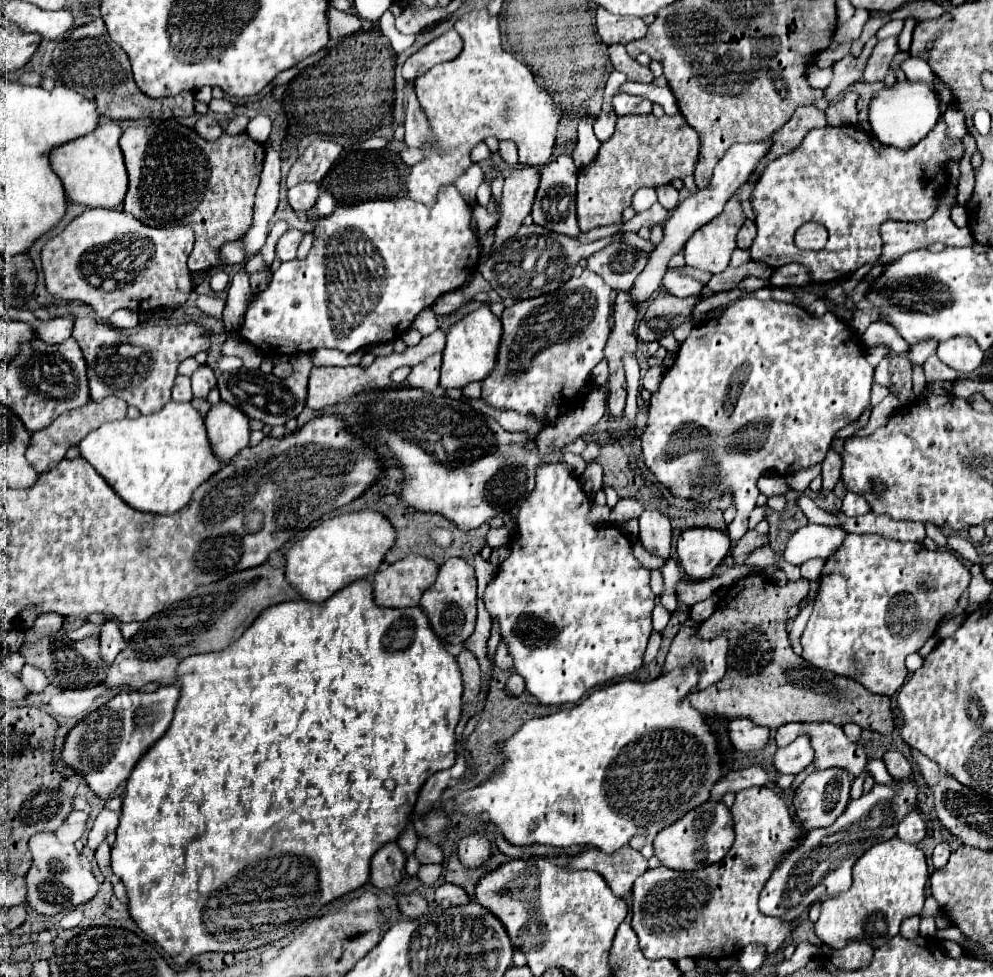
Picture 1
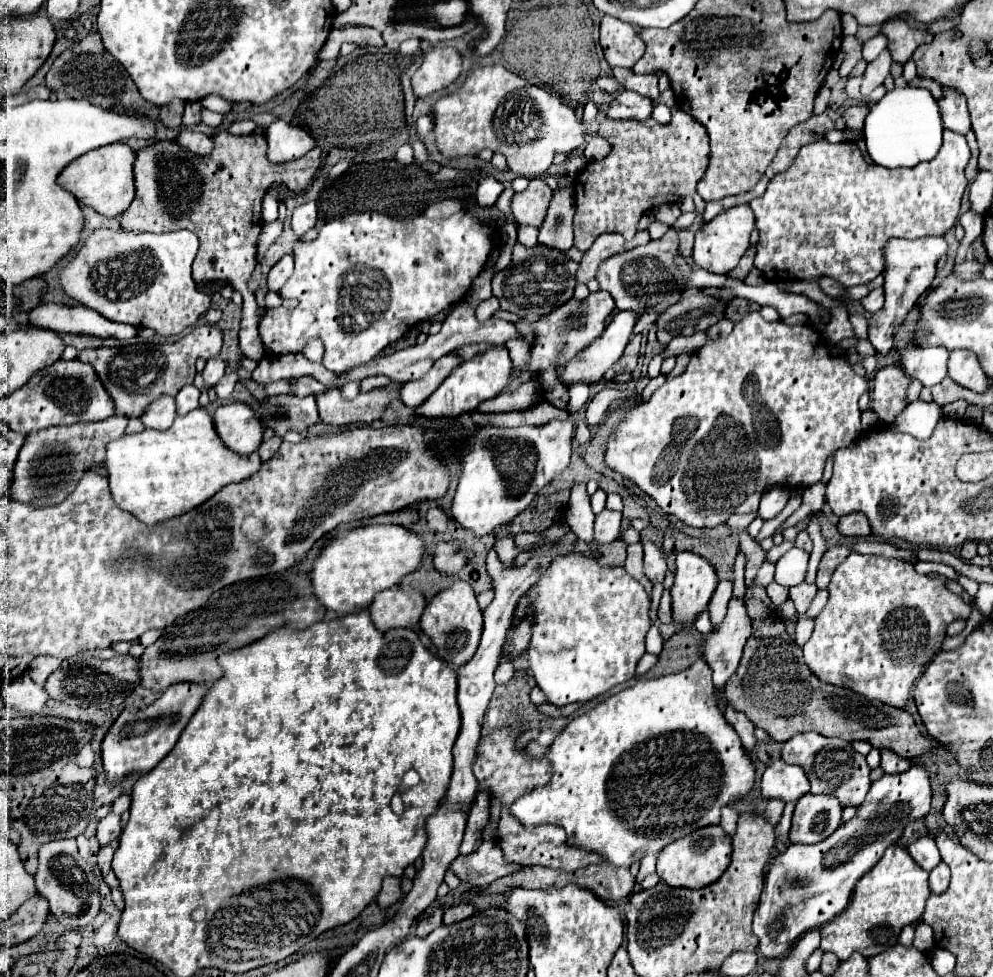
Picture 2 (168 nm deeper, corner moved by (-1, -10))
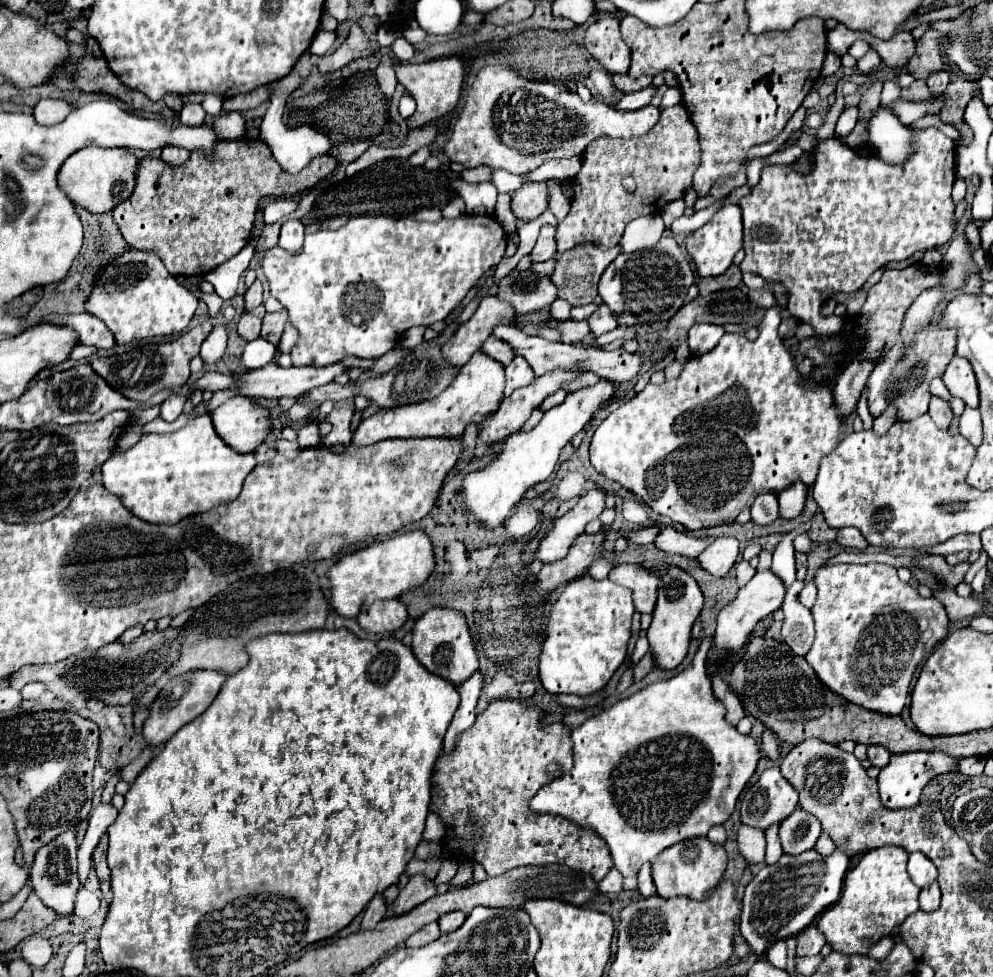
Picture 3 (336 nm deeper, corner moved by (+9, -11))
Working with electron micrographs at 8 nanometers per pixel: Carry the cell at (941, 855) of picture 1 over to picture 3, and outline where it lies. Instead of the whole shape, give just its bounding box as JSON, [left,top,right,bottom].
[920,884,940,912]

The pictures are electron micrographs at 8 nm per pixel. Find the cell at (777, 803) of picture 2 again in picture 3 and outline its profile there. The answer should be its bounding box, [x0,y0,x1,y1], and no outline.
[736,826,766,864]

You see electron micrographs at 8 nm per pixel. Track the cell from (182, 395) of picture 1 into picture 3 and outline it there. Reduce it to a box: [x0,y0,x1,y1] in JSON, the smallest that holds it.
[160,396,184,422]

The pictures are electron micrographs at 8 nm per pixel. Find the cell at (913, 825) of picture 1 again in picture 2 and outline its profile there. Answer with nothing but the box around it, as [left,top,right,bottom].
[908,835,942,871]

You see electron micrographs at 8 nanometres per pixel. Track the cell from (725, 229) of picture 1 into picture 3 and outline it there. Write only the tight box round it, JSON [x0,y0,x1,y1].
[686,204,742,278]

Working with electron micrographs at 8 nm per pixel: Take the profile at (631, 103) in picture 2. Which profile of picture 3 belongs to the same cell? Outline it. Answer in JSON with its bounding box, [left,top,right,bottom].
[616,86,656,110]

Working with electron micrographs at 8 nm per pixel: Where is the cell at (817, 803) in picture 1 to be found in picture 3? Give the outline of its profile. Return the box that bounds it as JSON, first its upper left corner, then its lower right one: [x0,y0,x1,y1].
[780,810,820,854]

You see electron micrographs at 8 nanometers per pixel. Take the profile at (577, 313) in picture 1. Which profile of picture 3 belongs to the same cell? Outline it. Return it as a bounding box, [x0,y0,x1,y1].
[586,304,618,332]

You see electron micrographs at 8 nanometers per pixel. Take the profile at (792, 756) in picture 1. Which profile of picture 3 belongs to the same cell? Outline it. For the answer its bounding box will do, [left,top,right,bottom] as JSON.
[740,768,798,832]

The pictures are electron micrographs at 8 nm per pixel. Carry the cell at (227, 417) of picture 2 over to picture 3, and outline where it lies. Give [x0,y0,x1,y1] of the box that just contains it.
[212,396,272,452]

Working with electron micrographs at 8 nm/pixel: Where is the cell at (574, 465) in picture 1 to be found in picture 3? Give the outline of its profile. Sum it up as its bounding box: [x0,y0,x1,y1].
[588,556,612,580]

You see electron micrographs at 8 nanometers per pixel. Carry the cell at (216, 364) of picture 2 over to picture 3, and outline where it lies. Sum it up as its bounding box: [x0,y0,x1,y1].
[200,324,228,364]

